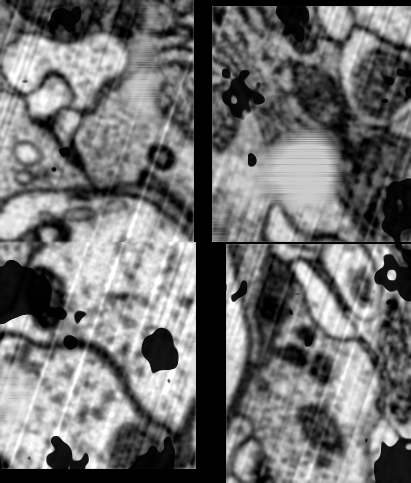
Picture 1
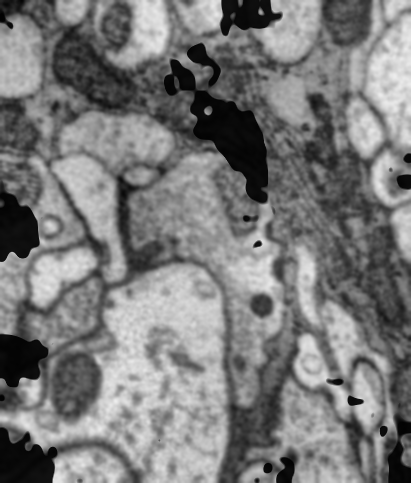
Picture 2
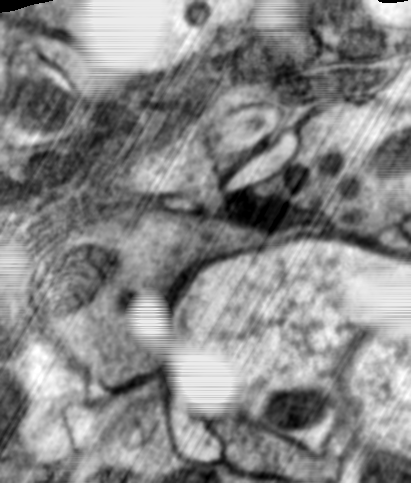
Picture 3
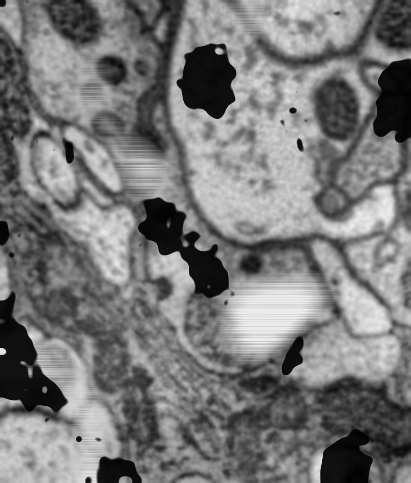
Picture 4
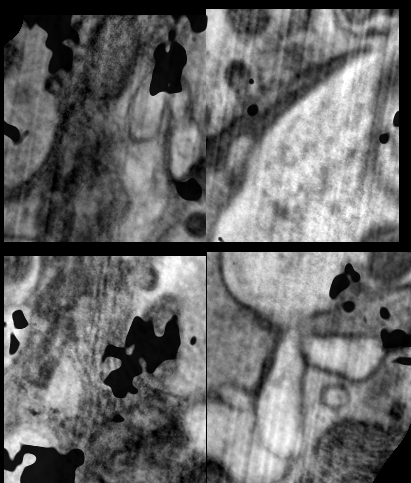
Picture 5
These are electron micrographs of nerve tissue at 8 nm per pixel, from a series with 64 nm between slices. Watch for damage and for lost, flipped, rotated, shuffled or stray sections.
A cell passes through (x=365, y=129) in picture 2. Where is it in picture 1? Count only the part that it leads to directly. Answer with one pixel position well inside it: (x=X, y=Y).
(x=336, y=17)

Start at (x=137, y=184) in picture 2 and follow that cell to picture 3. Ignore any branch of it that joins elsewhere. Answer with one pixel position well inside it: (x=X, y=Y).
(x=97, y=395)

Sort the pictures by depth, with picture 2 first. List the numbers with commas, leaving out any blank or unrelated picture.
2, 5, 4, 3, 1

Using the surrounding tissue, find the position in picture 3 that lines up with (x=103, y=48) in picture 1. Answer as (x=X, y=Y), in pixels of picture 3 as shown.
(x=23, y=366)

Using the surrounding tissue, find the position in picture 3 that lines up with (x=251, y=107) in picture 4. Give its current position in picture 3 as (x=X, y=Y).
(x=306, y=323)

